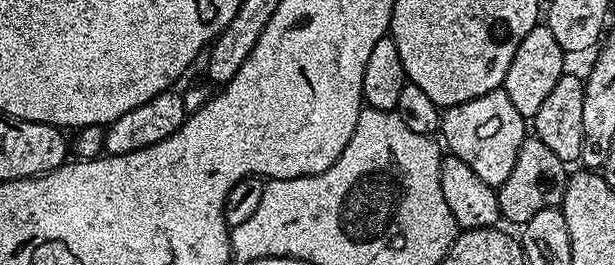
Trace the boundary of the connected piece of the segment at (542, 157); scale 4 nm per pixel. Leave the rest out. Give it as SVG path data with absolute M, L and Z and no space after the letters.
M538 138L524 140L521 150L517 150L517 162L513 166L513 174L509 174L509 178L505 178L505 182L497 189L500 217L515 226L521 226L541 210L560 207L568 175L568 165L561 158L557 158L557 154L553 154L553 150L545 146L545 142L541 142Z

